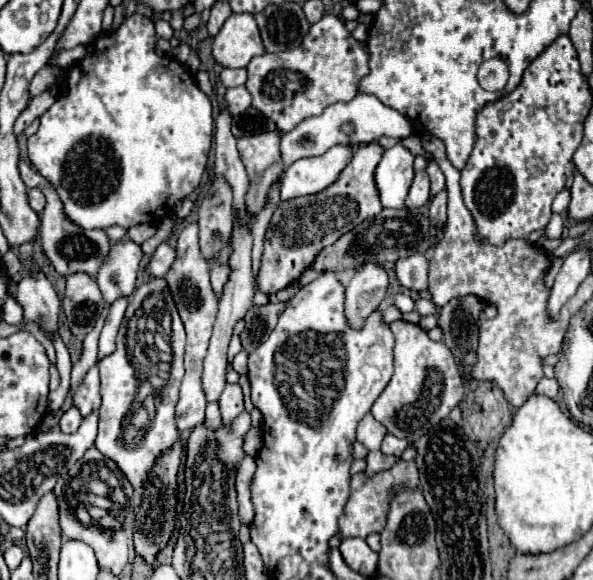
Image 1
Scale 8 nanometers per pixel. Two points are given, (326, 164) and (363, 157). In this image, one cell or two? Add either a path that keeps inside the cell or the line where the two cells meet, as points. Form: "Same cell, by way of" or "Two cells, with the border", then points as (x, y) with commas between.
Two cells, with the border (281, 202), (319, 194), (321, 191), (327, 190), (338, 181), (342, 170), (352, 161), (356, 148)

